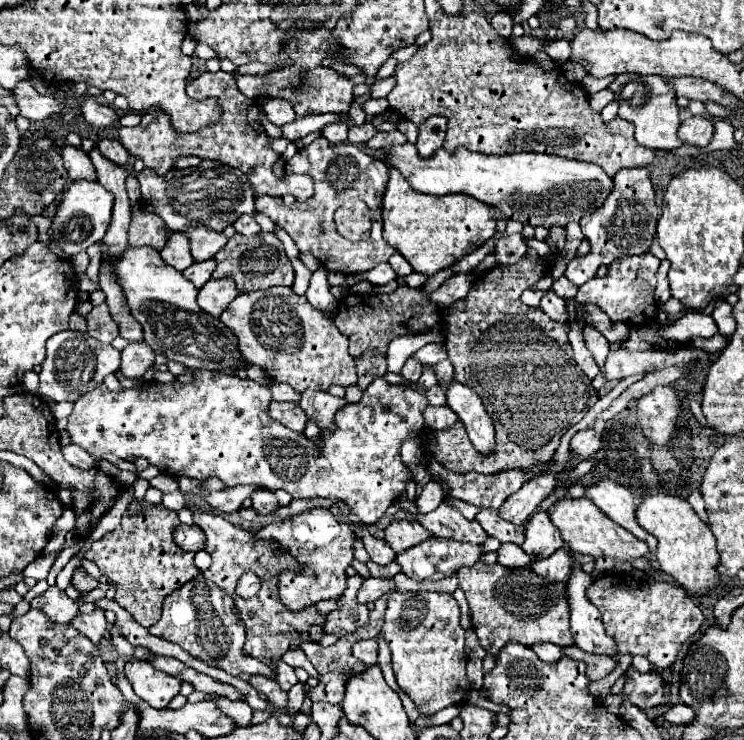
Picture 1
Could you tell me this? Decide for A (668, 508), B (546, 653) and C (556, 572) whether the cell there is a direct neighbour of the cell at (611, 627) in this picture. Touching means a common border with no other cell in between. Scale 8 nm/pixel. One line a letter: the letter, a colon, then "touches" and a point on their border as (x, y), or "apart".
A: touches (684, 588)
B: apart
C: apart

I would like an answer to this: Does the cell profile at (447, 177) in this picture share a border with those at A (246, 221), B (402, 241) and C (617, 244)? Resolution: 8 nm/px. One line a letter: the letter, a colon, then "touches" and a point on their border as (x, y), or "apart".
A: apart
B: touches (443, 195)
C: touches (602, 203)

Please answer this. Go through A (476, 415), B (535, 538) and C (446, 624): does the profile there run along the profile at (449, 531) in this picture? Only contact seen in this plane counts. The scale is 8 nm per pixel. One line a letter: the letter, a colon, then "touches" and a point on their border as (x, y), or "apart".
A: apart
B: apart
C: apart

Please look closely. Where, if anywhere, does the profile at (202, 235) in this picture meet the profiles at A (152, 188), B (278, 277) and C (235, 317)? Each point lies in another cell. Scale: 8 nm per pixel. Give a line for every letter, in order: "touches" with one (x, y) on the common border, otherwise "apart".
A: touches (203, 226)
B: touches (221, 248)
C: apart

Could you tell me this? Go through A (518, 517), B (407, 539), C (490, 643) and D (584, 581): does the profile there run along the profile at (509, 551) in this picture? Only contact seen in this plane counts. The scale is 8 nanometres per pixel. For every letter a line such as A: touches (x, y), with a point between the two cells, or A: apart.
A: apart
B: apart
C: touches (512, 567)
D: apart

